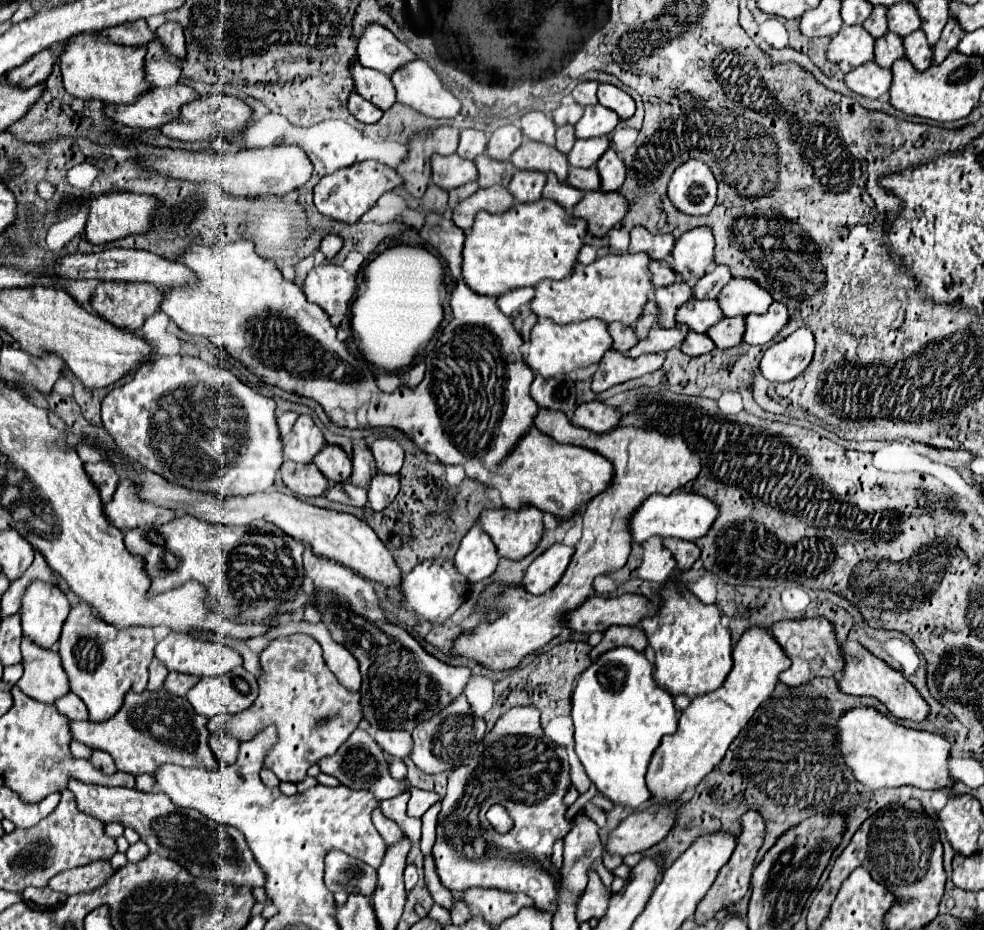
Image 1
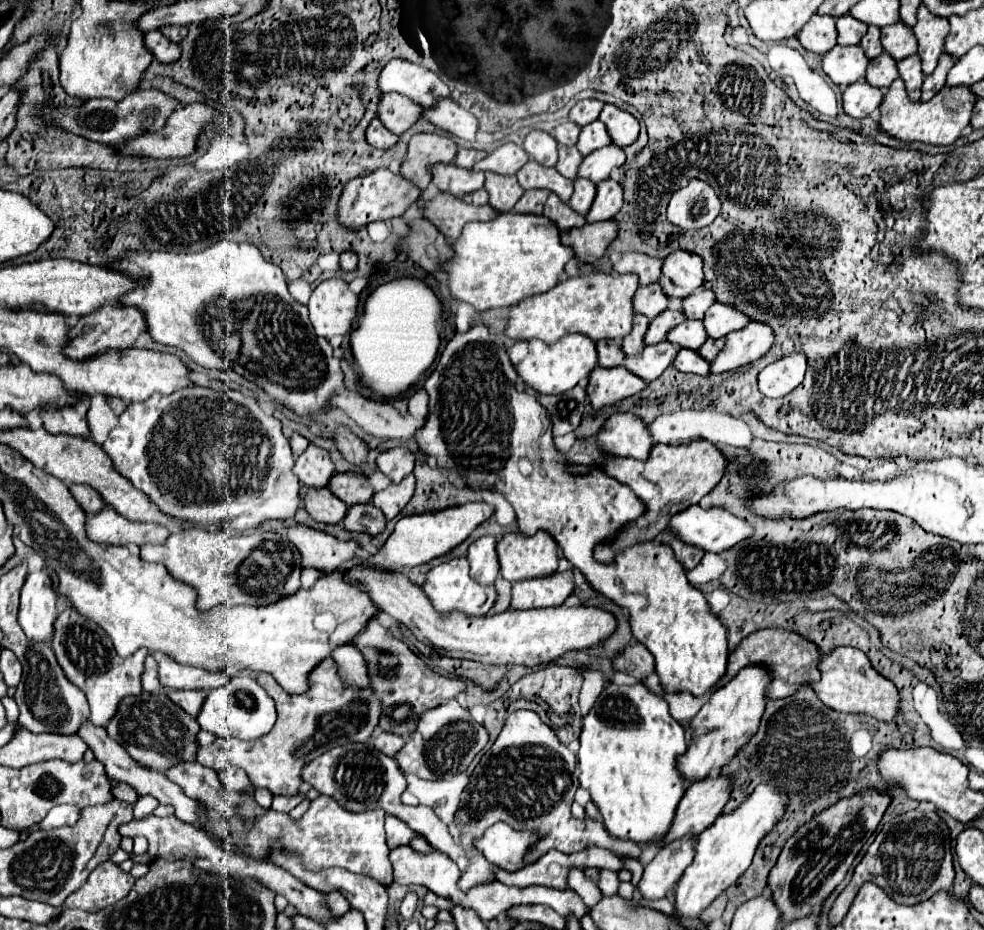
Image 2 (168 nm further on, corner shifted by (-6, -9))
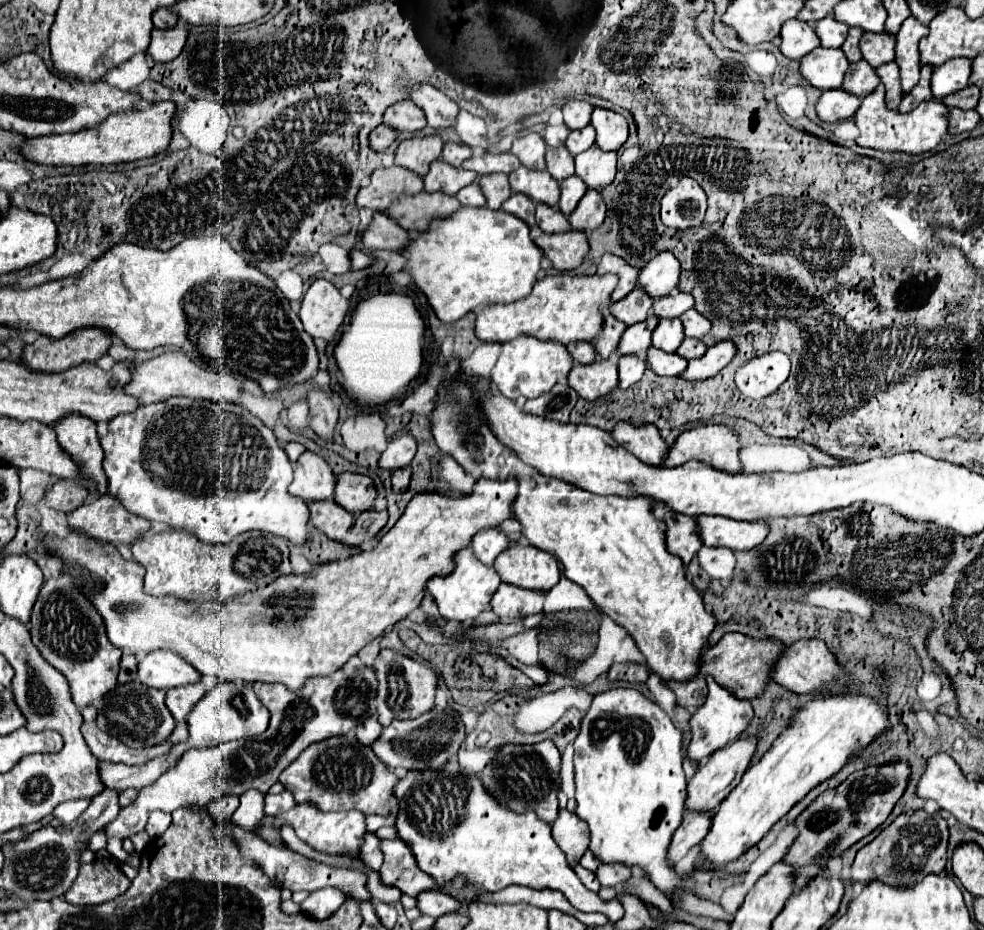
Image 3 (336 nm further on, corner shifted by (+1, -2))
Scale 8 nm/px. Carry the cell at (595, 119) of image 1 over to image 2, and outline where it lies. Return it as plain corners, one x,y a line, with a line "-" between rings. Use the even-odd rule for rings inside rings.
593,121
593,123
589,123
581,129
577,149
585,157
585,155
589,155
589,153
593,153
601,147
607,147
609,143
611,143
611,139
609,139
609,133
607,133
605,125
601,121

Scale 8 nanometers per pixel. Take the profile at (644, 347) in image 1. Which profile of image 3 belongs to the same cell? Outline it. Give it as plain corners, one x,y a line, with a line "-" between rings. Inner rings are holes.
626,354
620,356
618,360
618,374
620,374
620,388
628,388
632,384
636,384
642,374
646,372
648,362
646,362
646,354

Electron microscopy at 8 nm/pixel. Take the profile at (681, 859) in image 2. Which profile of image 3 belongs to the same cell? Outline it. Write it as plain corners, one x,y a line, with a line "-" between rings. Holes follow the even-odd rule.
694,812
684,814
682,824
674,832
672,842
668,846
668,860
672,864
676,864
680,858
684,858
692,846
700,844
700,840
708,834
710,818
712,818
710,814
694,814

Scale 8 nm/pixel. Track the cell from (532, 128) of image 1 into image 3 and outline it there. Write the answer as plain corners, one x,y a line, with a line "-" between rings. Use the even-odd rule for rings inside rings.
526,134
522,138
516,138
510,152
514,156
520,158
522,164
526,164
526,168
532,170
544,170
546,162
544,162
544,152
546,152
546,142
540,134

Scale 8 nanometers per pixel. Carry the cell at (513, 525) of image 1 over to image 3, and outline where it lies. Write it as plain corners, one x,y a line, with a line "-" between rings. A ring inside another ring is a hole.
512,542
494,562
494,570
502,582
532,590
550,590
560,580
560,568
554,554
528,546
526,542

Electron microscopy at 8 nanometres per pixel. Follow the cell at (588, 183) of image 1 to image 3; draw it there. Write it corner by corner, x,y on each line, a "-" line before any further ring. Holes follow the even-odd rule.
576,174
570,176
570,178
564,178
560,182
560,190
562,190
562,196
560,196
560,202
558,202
558,208
568,216
580,202
580,198
584,196
586,192
586,184
582,182
582,178
578,178

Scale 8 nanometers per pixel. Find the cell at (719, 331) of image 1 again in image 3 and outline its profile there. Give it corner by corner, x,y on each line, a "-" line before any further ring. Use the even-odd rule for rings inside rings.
686,338
686,340
682,342
682,346
680,346
676,352
678,352
682,358
692,360
692,358
704,356
706,350
708,350
708,348
706,348
706,344
704,344
702,340
698,340
698,338

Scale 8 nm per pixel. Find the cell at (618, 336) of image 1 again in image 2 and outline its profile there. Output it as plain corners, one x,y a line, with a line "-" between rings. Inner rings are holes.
597,341
599,367
619,367
625,361
625,355
617,341

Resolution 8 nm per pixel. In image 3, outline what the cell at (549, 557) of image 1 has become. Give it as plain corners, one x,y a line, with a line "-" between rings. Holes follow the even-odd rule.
502,582
490,604
492,604
498,618
514,620
514,618
542,612
544,600
546,600
546,592
524,590
520,586
512,586
512,584

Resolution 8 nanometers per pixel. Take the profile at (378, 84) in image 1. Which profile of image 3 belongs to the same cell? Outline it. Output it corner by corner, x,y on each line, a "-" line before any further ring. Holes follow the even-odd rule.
402,100
388,106
382,116
382,122
394,128
396,132
416,132
426,126
422,110
412,100

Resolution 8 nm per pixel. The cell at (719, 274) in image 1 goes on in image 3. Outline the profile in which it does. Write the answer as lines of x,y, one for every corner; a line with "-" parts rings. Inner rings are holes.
674,290
668,296
662,296
658,300
654,300
654,314
660,318
678,318
684,312
688,312
690,308
694,308
694,298
686,292

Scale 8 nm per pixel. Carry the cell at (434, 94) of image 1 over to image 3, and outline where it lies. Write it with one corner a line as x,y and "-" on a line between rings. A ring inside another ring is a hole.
460,110
458,116
454,118
454,130
460,136
460,140
464,144
468,144
470,148
482,148
486,150
486,124
482,118
472,116
466,110

